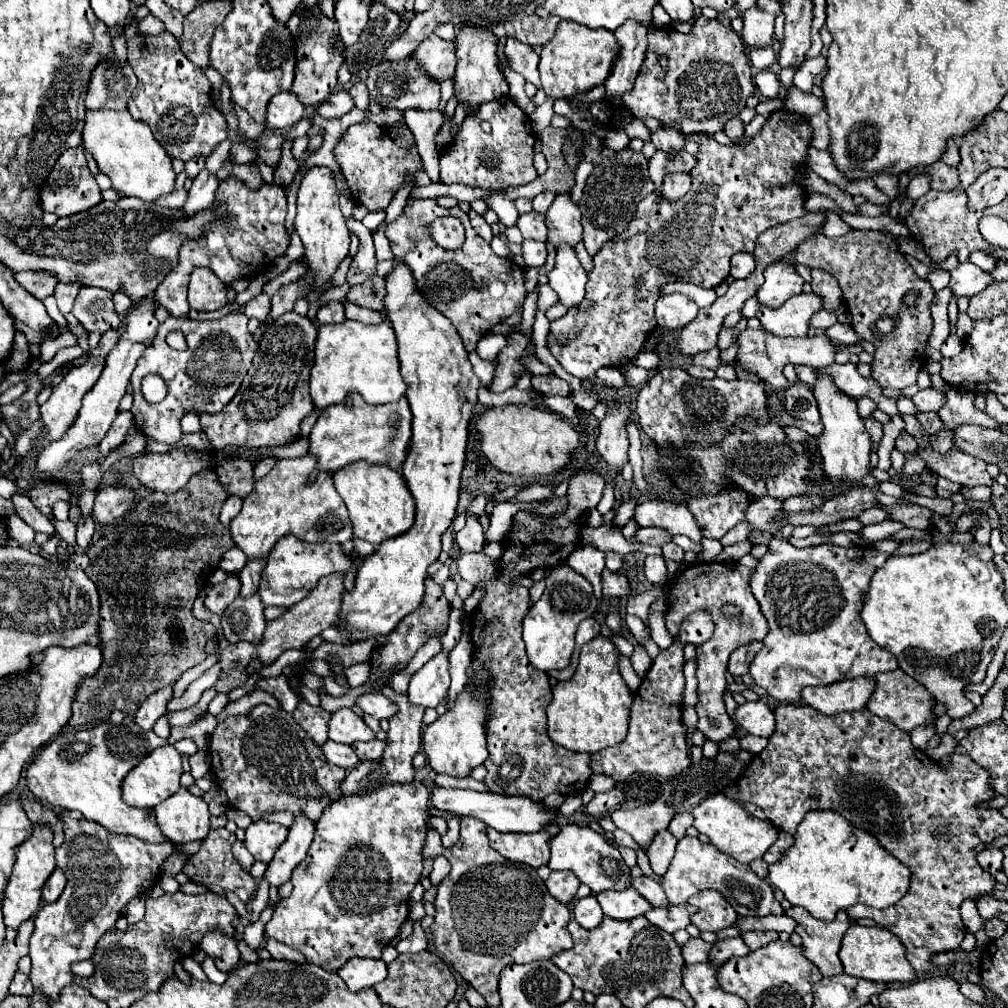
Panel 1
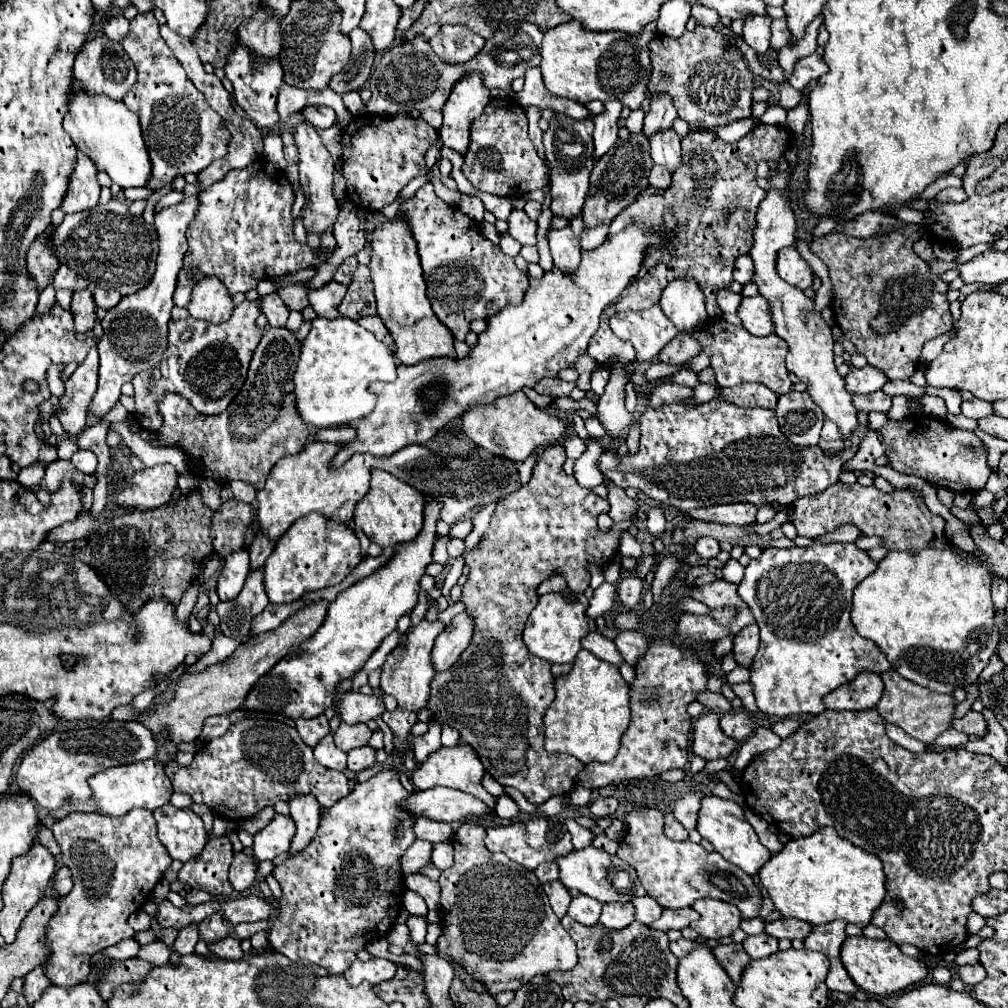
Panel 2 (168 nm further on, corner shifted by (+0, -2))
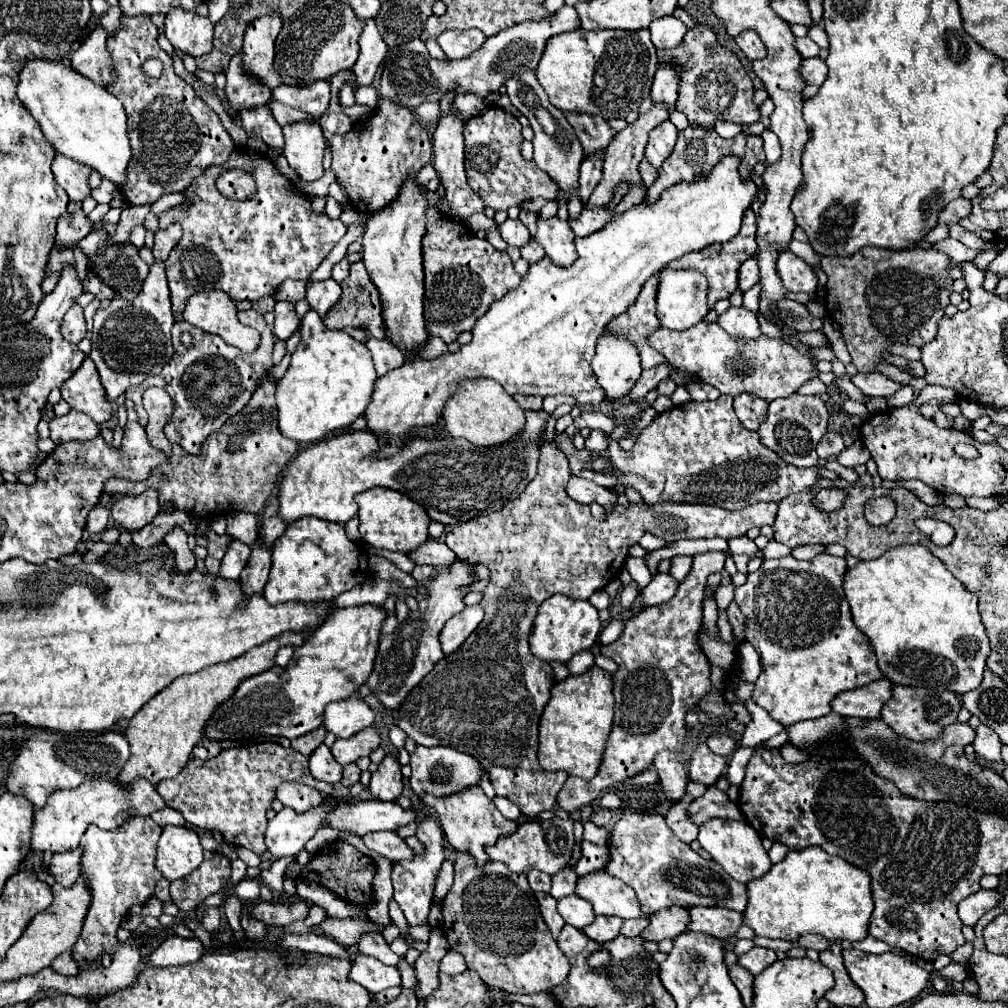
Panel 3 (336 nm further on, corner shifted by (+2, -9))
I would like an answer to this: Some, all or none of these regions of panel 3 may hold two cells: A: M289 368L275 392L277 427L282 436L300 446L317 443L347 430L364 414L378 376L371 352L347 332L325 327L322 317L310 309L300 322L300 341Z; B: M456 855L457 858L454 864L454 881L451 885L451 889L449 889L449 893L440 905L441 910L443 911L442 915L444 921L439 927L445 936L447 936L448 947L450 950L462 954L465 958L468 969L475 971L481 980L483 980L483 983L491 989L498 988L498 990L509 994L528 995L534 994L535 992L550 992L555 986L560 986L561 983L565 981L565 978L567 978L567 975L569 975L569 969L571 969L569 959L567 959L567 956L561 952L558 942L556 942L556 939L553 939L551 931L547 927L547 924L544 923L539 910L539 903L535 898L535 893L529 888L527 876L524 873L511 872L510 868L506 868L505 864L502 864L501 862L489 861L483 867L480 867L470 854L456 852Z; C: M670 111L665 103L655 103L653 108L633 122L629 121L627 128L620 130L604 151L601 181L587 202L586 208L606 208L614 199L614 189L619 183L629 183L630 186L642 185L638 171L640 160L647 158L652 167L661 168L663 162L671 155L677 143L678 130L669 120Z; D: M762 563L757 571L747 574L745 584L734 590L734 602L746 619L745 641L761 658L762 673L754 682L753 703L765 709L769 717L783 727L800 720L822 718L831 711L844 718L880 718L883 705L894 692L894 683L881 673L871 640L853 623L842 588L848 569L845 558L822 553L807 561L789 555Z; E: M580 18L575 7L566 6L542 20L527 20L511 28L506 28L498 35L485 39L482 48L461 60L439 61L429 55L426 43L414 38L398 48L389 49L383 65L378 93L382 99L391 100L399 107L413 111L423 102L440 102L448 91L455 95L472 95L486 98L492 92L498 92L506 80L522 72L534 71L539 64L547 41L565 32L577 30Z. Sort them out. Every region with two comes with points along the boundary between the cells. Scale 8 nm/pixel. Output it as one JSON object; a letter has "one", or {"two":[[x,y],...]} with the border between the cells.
{"A":"one","B":"one","C":{"two":[[668,119],[659,123],[647,135],[643,150],[644,157]]},"D":{"two":[[883,677],[878,677],[860,687],[840,692],[830,702],[832,710]]},"E":"one"}

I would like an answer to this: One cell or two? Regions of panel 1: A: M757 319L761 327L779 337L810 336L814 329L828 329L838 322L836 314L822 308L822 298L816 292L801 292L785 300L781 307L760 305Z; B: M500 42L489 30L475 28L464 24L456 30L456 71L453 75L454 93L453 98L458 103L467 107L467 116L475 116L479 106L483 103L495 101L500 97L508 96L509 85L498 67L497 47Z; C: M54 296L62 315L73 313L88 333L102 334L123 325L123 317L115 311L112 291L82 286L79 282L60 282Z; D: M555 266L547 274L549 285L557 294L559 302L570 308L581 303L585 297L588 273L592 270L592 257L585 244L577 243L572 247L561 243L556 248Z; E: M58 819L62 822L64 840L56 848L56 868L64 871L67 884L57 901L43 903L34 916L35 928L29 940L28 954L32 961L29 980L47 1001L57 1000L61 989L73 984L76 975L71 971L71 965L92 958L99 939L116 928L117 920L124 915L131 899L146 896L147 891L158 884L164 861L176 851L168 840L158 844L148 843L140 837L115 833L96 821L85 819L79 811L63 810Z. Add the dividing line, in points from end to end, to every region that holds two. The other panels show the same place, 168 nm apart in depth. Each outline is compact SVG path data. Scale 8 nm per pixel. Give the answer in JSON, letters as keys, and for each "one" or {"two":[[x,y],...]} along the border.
{"A":{"two":[[821,309],[807,322],[811,330]]},"B":"one","C":{"two":[[81,285],[74,298],[70,312]]},"D":{"two":[[574,247],[578,261],[587,273]]},"E":"one"}

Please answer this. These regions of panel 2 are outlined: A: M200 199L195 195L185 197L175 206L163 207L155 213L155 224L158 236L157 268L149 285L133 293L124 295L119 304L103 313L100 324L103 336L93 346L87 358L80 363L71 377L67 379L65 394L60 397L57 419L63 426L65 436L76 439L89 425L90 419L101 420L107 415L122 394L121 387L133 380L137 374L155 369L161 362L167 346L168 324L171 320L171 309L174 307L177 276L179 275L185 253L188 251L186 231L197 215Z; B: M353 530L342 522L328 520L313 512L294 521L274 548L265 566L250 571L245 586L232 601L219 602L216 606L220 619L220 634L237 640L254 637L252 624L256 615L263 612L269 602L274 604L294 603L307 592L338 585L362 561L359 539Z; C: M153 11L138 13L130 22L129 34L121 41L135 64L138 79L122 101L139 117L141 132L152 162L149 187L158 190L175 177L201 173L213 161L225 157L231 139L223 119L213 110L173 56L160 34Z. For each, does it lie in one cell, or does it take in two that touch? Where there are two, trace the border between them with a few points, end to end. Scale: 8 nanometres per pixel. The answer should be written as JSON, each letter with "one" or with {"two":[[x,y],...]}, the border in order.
{"A":{"two":[[96,346],[99,366],[97,369],[97,385],[87,407],[89,419]]},"B":{"two":[[262,568],[264,592],[269,601]]},"C":"one"}

